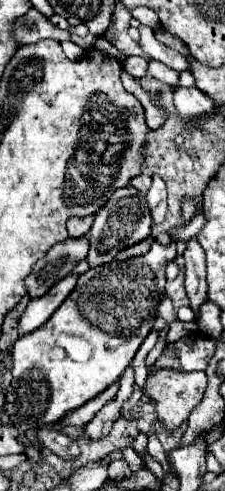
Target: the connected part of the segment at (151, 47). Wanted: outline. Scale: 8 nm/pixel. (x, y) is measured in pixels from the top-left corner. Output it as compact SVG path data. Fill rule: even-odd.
M140 25L138 31L140 31L140 49L142 49L142 53L144 53L148 59L156 59L156 61L168 65L168 67L174 69L174 71L190 69L186 57L182 57L180 53L168 49L164 43L160 43L160 41L156 39L154 31L152 31L148 25Z

